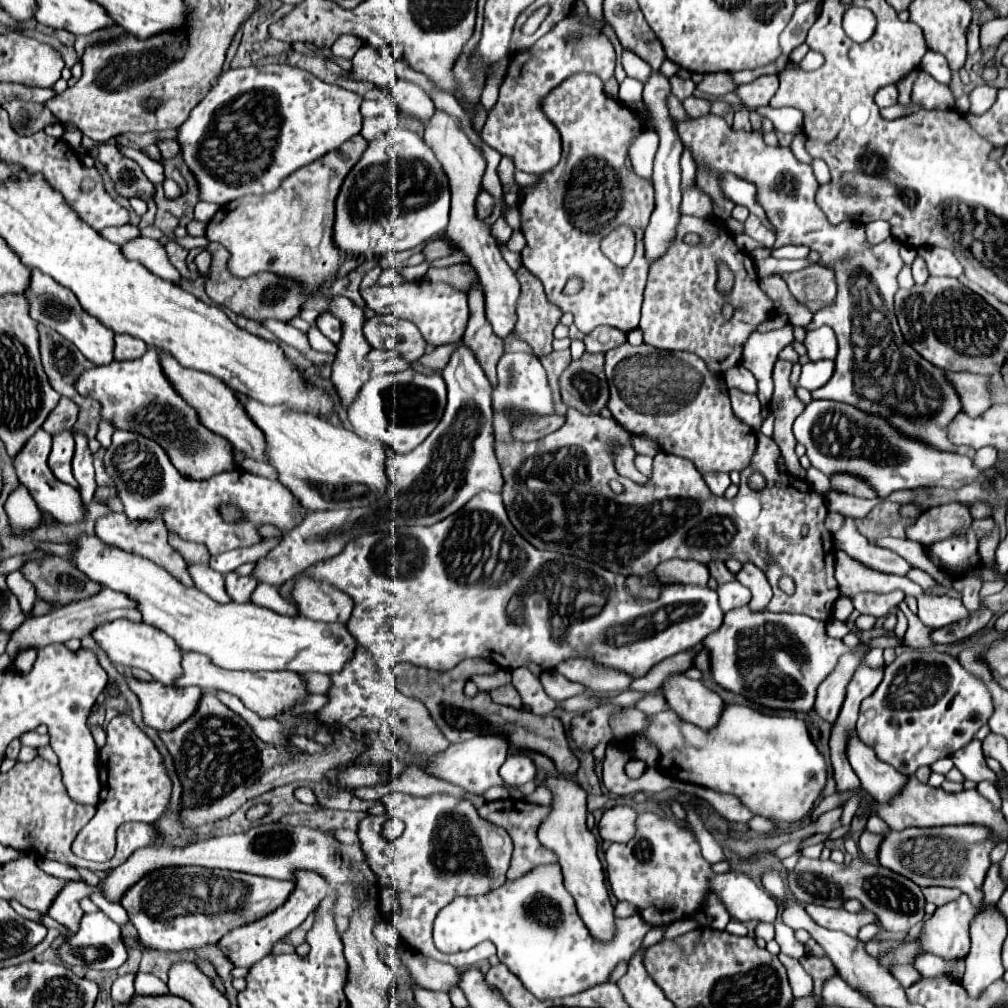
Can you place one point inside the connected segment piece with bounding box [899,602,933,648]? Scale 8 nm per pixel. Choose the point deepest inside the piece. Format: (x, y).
(917, 636)

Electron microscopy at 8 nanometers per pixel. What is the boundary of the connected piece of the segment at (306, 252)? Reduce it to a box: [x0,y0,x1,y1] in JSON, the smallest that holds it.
[207,134,367,296]

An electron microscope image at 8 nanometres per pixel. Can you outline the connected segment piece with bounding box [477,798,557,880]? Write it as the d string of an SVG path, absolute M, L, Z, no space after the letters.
M497 800L497 802L485 802L481 808L477 808L481 818L493 822L495 826L503 826L513 844L515 844L515 850L513 850L513 858L511 858L511 866L509 866L509 880L515 880L519 876L523 876L525 872L529 872L531 868L539 866L539 864L553 864L557 862L557 856L553 856L553 852L549 852L547 848L543 848L537 840L537 826L541 824L541 818L547 816L547 806L535 806L535 804L529 804L525 800Z

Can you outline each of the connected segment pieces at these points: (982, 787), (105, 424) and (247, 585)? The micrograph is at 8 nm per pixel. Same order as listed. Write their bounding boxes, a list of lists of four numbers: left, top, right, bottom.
[[977,782,1001,810],[97,420,117,448],[225,572,259,602]]

